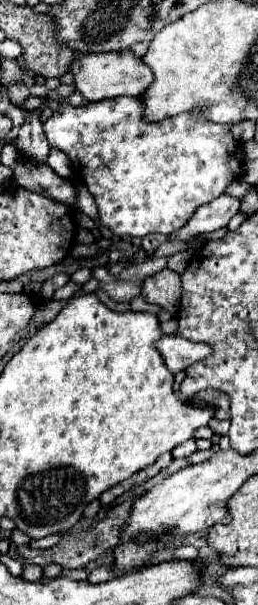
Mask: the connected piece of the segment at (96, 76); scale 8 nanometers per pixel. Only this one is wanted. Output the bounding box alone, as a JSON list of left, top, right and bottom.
[71,50,153,102]

